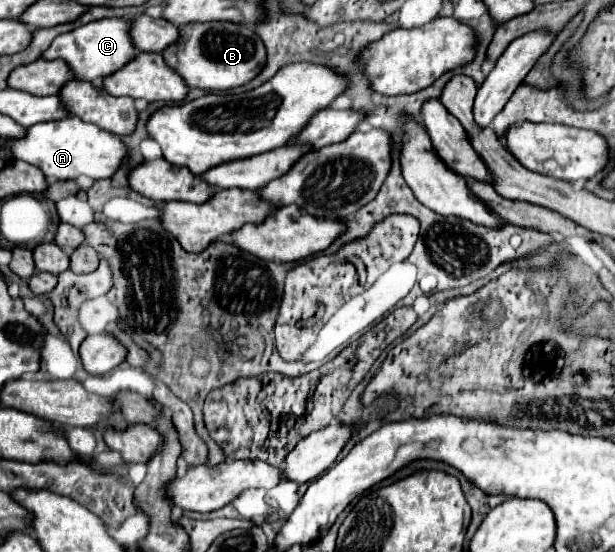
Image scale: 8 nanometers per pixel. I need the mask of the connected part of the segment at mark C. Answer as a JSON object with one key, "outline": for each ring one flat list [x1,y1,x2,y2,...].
{"outline":[[99,19,87,25,81,25,69,33,63,33,53,39,53,43,43,51,43,59,63,59,71,73,83,81,95,81,99,77,107,77,121,69,135,57,137,49,131,45,127,19]]}

